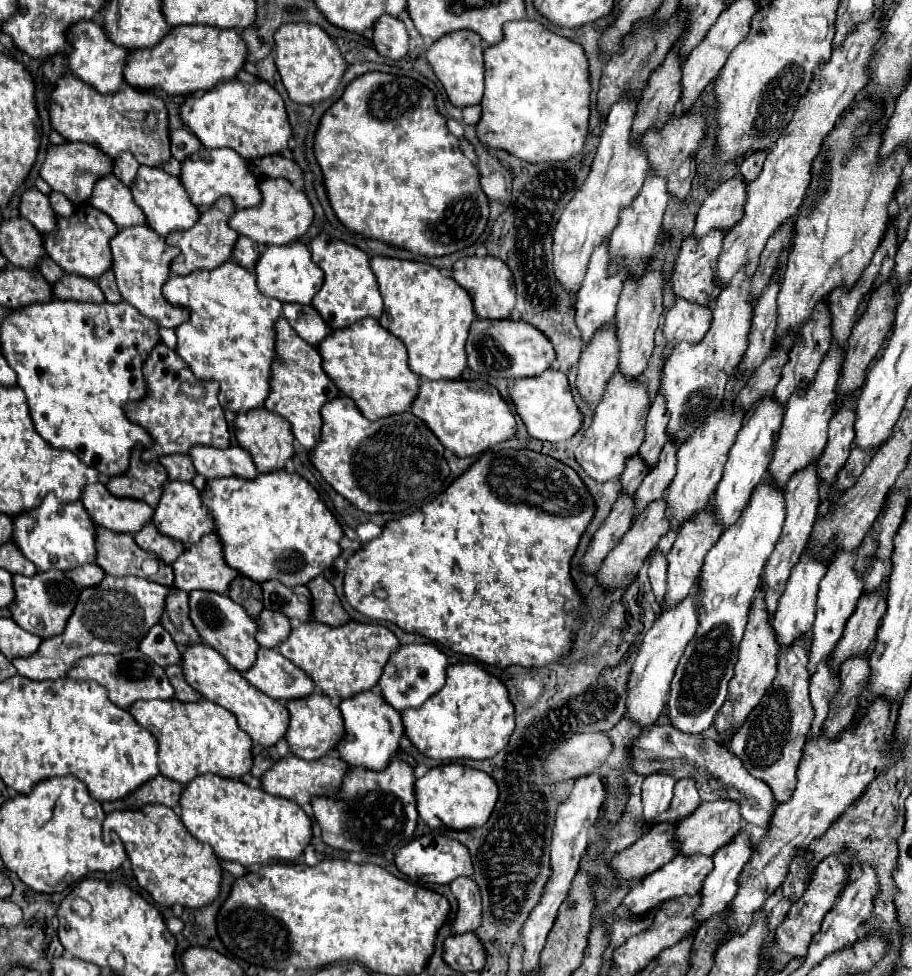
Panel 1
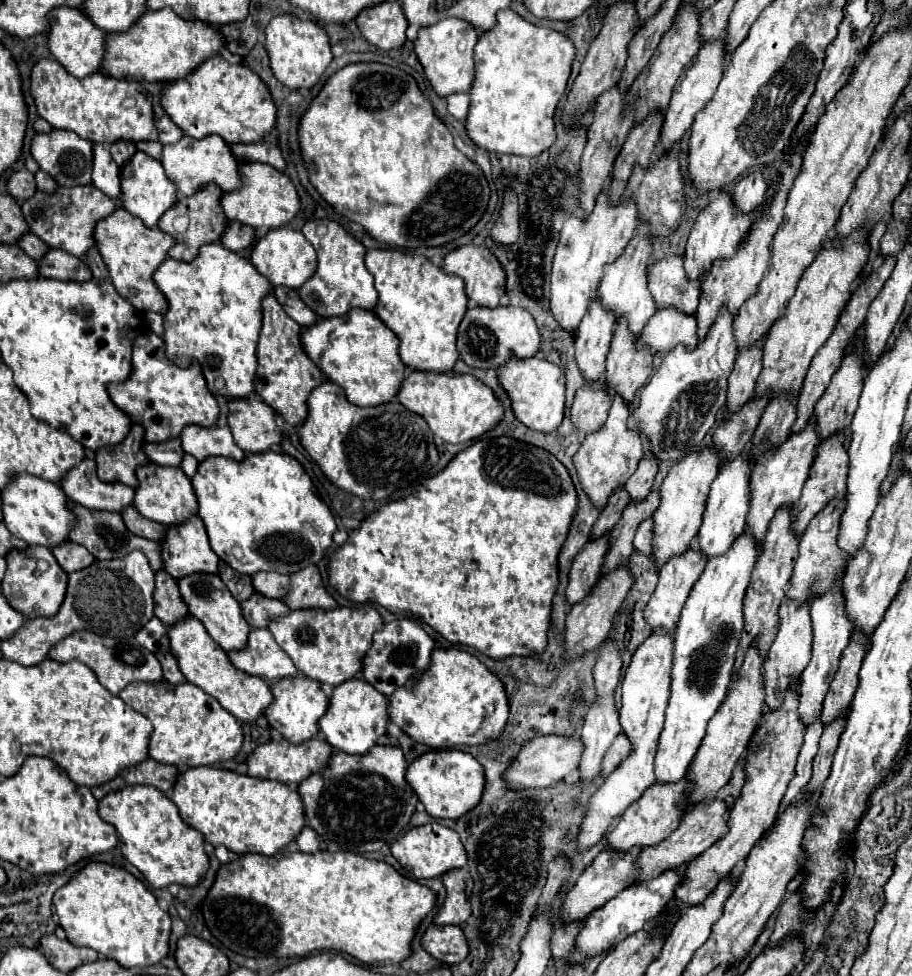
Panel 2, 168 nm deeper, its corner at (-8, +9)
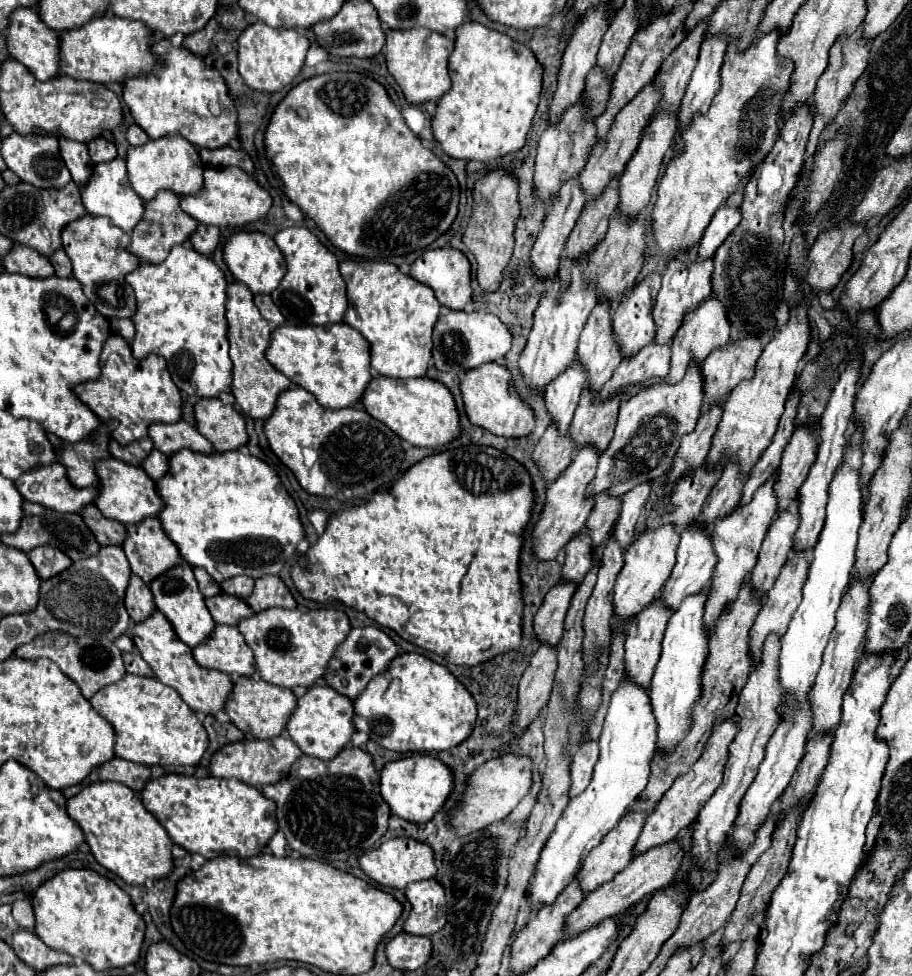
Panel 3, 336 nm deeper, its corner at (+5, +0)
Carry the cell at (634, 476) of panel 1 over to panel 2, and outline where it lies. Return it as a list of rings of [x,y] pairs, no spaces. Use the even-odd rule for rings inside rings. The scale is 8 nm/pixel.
[[[625,489],[615,491],[613,497],[609,497],[607,507],[605,507],[603,513],[599,515],[599,521],[593,525],[593,529],[591,529],[591,539],[599,539],[599,537],[603,537],[607,531],[611,531],[611,529],[615,527],[615,523],[619,521],[623,509],[627,507],[627,503],[629,503],[627,491],[625,491]]]

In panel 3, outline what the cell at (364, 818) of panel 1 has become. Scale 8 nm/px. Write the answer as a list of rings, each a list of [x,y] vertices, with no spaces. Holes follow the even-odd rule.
[[[348,746],[328,762],[304,754],[300,762],[292,766],[292,774],[288,774],[284,782],[278,782],[276,786],[264,786],[262,792],[278,806],[278,826],[280,832],[286,834],[288,846],[306,858],[316,858],[320,862],[346,862],[348,858],[374,850],[378,840],[388,830],[390,808],[380,794],[380,774],[374,768],[374,758],[360,748]]]

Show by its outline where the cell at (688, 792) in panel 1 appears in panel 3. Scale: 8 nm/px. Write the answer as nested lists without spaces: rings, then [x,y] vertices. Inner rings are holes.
[[[630,810],[630,812],[618,822],[618,826],[612,828],[612,830],[602,838],[602,842],[590,850],[590,854],[586,856],[580,872],[576,874],[576,880],[580,882],[582,890],[588,890],[588,892],[596,890],[600,884],[604,884],[606,880],[612,880],[616,872],[622,872],[622,870],[632,862],[634,846],[636,846],[636,840],[638,840],[638,836],[640,836],[640,832],[642,832],[642,826],[646,824],[646,818],[648,818],[646,812],[642,812],[642,810],[636,810],[636,812]]]

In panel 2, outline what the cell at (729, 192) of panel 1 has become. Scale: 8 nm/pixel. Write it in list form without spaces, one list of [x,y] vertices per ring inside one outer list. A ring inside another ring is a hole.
[[[723,191],[717,193],[711,203],[699,213],[697,223],[693,225],[687,245],[685,245],[685,273],[687,277],[693,279],[701,279],[707,271],[709,265],[713,265],[713,261],[721,261],[725,257],[733,257],[737,245],[741,243],[741,239],[745,237],[745,233],[751,227],[751,219],[745,213],[739,213],[733,209],[733,199]]]

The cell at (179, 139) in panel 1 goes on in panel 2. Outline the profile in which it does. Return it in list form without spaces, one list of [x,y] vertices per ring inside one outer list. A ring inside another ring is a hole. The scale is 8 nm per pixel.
[[[161,117],[161,119],[157,119],[155,125],[157,125],[157,131],[159,131],[157,141],[163,143],[163,145],[167,145],[167,143],[175,143],[175,141],[179,141],[179,139],[183,137],[183,131],[181,131],[169,117]]]

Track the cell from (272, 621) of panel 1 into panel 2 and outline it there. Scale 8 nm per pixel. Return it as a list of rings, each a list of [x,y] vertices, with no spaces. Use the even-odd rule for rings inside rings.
[[[253,593],[247,601],[241,601],[241,613],[251,627],[267,627],[269,617],[287,615],[289,607],[281,599],[269,599],[261,593]]]

